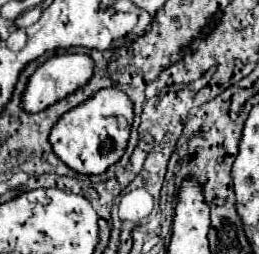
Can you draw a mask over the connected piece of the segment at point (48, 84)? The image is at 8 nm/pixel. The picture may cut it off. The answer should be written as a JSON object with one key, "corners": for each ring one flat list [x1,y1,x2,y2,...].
{"corners":[[55,54,29,76,25,92,21,94,21,108,25,112,41,112,53,102,59,102,73,90,81,88,85,82,89,82,91,76,93,76,93,60,87,54]]}

